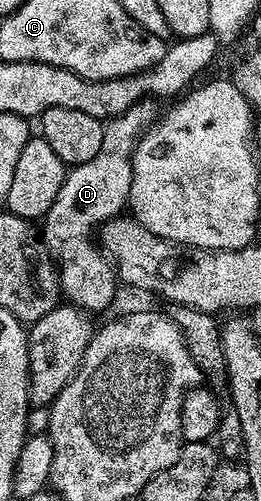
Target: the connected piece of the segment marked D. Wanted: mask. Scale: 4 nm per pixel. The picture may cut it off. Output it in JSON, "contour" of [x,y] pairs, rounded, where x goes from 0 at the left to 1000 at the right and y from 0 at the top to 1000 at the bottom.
{"contour":[[[586,202],[525,206],[487,218],[487,226],[402,246],[379,305],[364,305],[349,321],[291,327],[253,347],[241,377],[226,377],[226,393],[211,393],[211,409],[195,409],[153,455],[157,473],[234,549],[238,591],[276,611],[345,625],[410,619],[448,589],[448,543],[364,471],[391,445],[452,435],[475,423],[464,419],[483,419],[502,385],[510,301],[540,271],[605,236],[602,214]]]}

